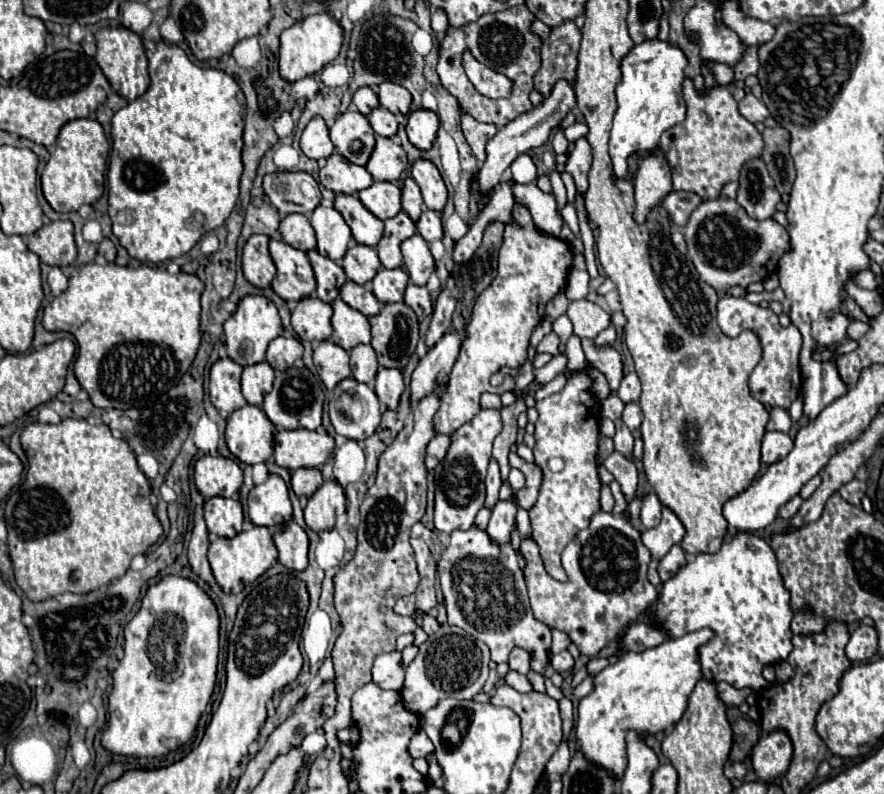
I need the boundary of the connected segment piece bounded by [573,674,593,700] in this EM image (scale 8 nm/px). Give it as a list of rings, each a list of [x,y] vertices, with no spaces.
[[[589,674],[581,684],[577,684],[577,686],[573,688],[573,696],[581,700],[581,698],[585,698],[589,692],[593,692],[593,676],[591,676],[591,674]]]

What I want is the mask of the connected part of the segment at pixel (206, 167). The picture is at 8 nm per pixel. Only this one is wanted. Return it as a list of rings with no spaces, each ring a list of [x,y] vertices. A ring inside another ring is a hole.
[[[159,42],[155,52],[149,52],[149,76],[151,76],[151,86],[149,90],[133,100],[127,108],[121,108],[119,112],[115,112],[111,124],[111,136],[113,136],[113,150],[111,150],[111,158],[109,158],[109,172],[107,172],[107,180],[109,180],[109,216],[113,222],[113,234],[119,238],[119,242],[127,248],[129,256],[137,258],[137,260],[149,260],[149,262],[165,262],[177,256],[187,254],[197,240],[219,228],[231,214],[231,210],[235,208],[235,202],[239,198],[239,178],[241,178],[241,170],[243,170],[243,162],[241,162],[241,148],[243,148],[243,112],[245,112],[245,96],[239,88],[239,84],[235,82],[233,76],[229,76],[223,70],[215,70],[215,68],[201,68],[197,64],[193,64],[187,54],[177,46],[177,44],[163,44]]]

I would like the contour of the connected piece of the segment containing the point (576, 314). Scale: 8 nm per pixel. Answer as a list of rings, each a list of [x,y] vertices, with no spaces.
[[[589,300],[571,302],[567,316],[573,322],[573,334],[579,338],[595,338],[611,324],[609,314]]]

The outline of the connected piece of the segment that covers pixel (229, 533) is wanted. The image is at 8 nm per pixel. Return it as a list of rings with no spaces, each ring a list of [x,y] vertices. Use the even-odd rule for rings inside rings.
[[[209,498],[205,500],[205,522],[207,530],[219,538],[233,538],[243,526],[241,502],[233,498]]]

